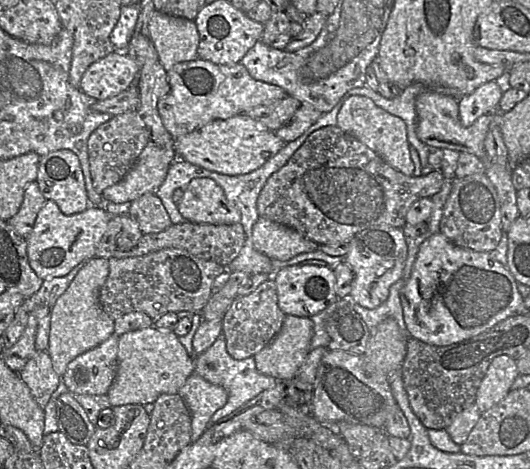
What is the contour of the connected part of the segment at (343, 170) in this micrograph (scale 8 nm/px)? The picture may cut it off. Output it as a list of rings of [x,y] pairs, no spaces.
[[[326,126],[312,132],[287,163],[268,178],[257,198],[257,211],[259,217],[294,229],[318,245],[339,244],[376,225],[404,227],[411,205],[438,193],[445,179],[439,170],[406,176],[339,127]]]

